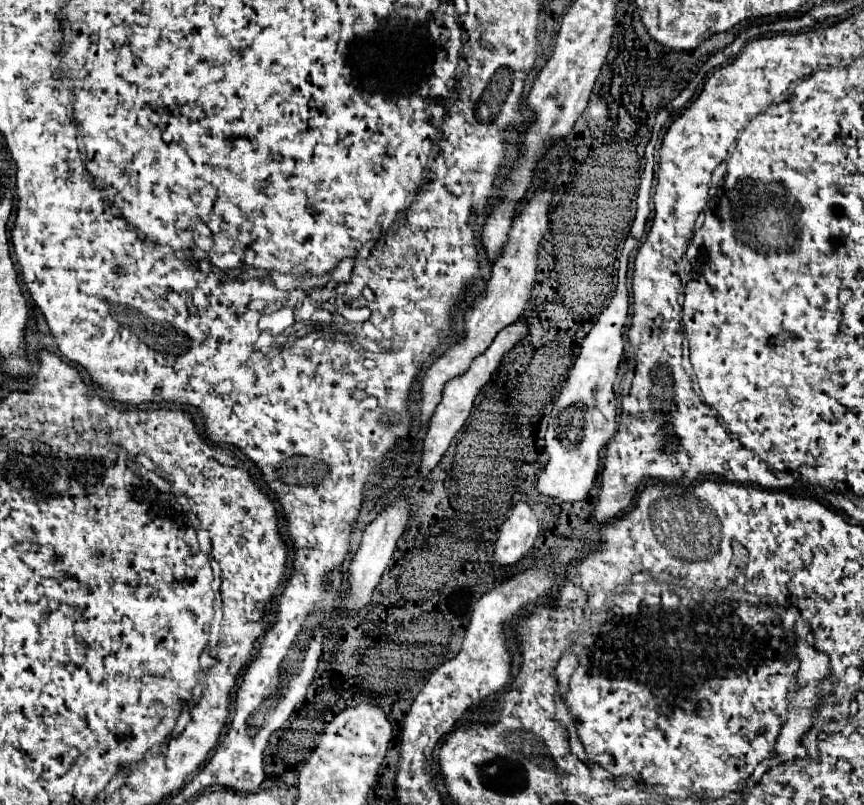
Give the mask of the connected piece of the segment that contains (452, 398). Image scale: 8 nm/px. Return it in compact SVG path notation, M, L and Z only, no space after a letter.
M520 319L518 323L508 325L506 329L502 329L502 331L496 335L496 339L492 341L492 345L484 351L484 355L478 355L478 357L472 361L470 369L468 369L464 375L460 375L460 377L452 379L450 383L446 383L444 399L442 399L442 403L438 405L438 411L434 411L432 421L430 421L430 425L428 425L428 433L426 433L426 437L424 437L422 461L420 461L420 467L418 467L418 471L420 471L422 475L428 475L428 473L440 463L440 459L442 459L444 453L448 451L452 439L456 437L456 433L458 433L458 431L462 429L462 425L466 423L466 419L468 419L468 415L470 415L470 409L472 409L472 405L474 405L476 395L480 393L480 389L488 383L488 379L492 377L492 373L496 371L496 367L498 367L502 355L504 355L506 351L510 351L526 333L528 333L528 325L524 323L524 319Z

